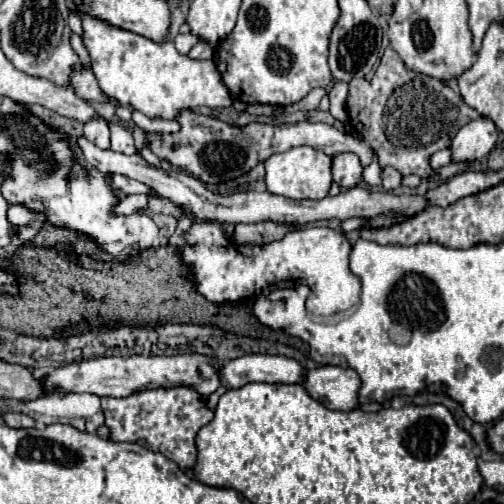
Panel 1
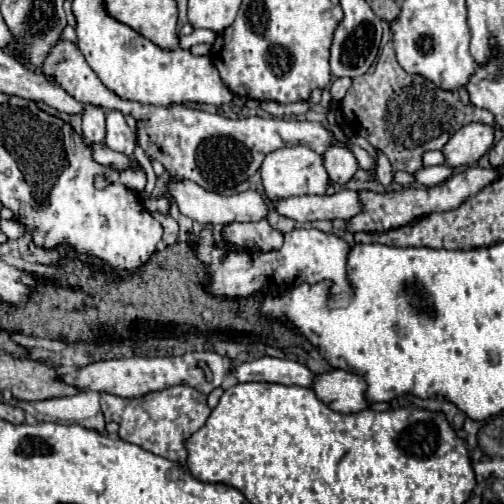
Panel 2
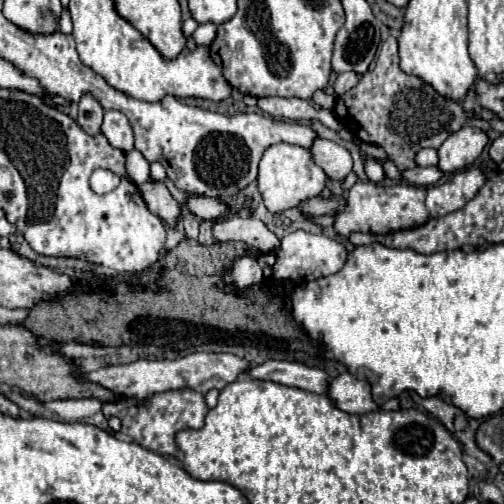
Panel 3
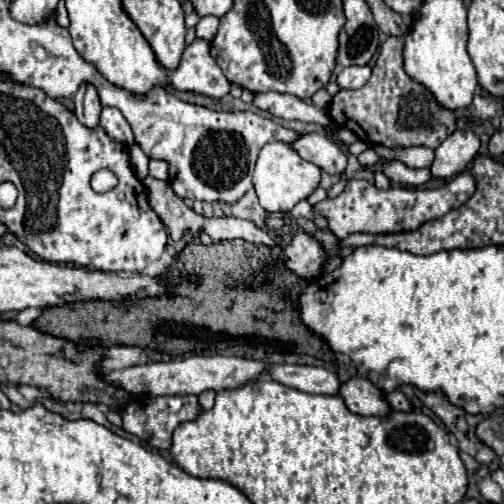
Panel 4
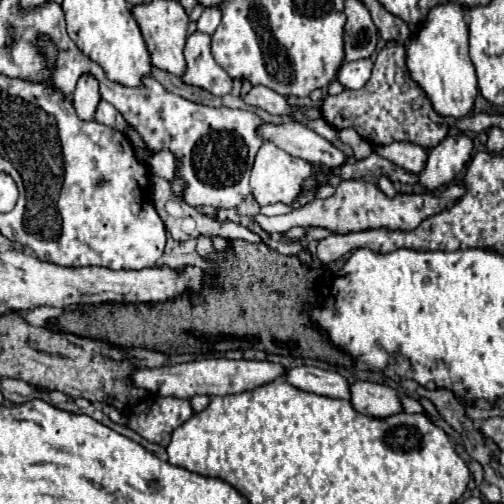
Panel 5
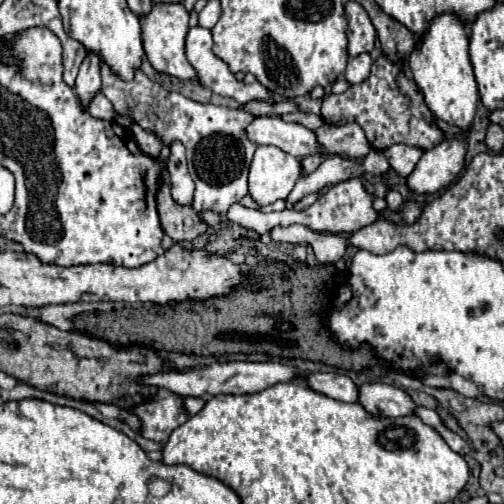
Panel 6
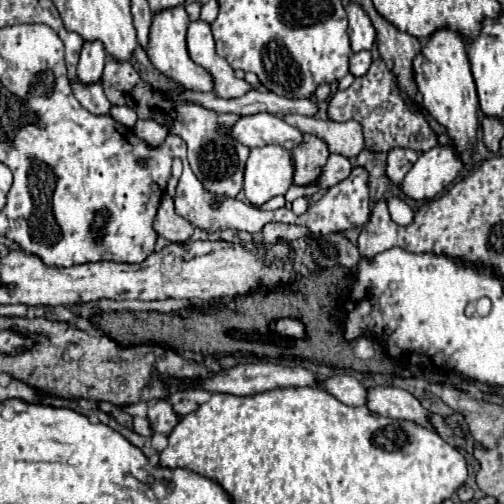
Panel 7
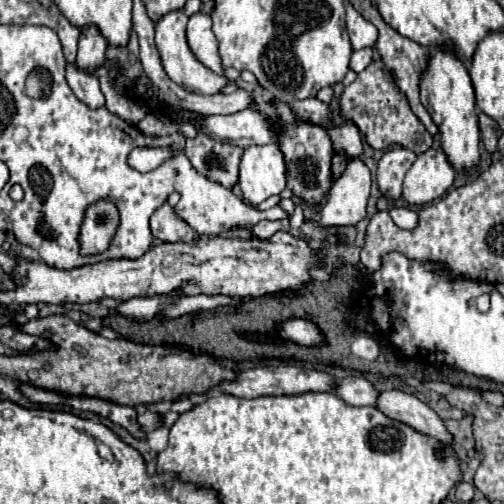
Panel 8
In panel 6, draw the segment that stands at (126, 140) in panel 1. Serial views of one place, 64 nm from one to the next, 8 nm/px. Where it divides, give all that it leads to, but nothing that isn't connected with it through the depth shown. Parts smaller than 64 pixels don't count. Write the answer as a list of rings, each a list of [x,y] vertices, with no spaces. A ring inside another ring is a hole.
[[[102,92],[96,94],[96,98],[94,98],[92,104],[88,106],[88,112],[90,112],[94,118],[98,118],[98,120],[108,120],[108,122],[114,122],[114,120],[116,120],[116,112],[114,112],[112,104],[108,104],[108,98],[106,98]]]

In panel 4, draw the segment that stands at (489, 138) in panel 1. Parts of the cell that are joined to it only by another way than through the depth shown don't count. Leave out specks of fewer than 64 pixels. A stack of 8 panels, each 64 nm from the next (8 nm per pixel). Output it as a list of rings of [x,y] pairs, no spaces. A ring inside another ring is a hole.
[[[456,130],[450,134],[440,148],[436,148],[436,160],[430,166],[434,178],[452,178],[468,168],[468,164],[478,156],[480,138],[472,130]]]

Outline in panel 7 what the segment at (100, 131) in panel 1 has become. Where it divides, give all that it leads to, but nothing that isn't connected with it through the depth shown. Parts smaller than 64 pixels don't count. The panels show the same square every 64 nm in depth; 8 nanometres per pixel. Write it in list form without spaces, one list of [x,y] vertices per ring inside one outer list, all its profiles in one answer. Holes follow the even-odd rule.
[[[84,42],[84,48],[80,52],[80,62],[78,62],[78,82],[84,86],[96,84],[102,78],[102,70],[104,70],[104,62],[106,62],[106,52],[102,48],[100,42]]]

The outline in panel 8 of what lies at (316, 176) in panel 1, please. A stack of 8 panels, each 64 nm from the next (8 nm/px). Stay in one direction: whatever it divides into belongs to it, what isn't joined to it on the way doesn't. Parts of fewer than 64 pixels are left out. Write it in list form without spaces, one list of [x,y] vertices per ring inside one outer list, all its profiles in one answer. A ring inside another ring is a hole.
[[[278,144],[252,146],[244,150],[240,162],[238,186],[244,200],[258,206],[272,194],[280,194],[286,188],[286,162]]]

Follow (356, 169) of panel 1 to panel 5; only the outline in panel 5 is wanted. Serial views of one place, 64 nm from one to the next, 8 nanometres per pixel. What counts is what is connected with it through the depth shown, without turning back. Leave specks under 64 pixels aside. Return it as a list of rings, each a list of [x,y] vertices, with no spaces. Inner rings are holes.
[[[264,124],[264,128],[260,128],[260,136],[292,156],[316,166],[320,164],[328,170],[340,168],[346,162],[346,156],[336,146],[302,124]]]

